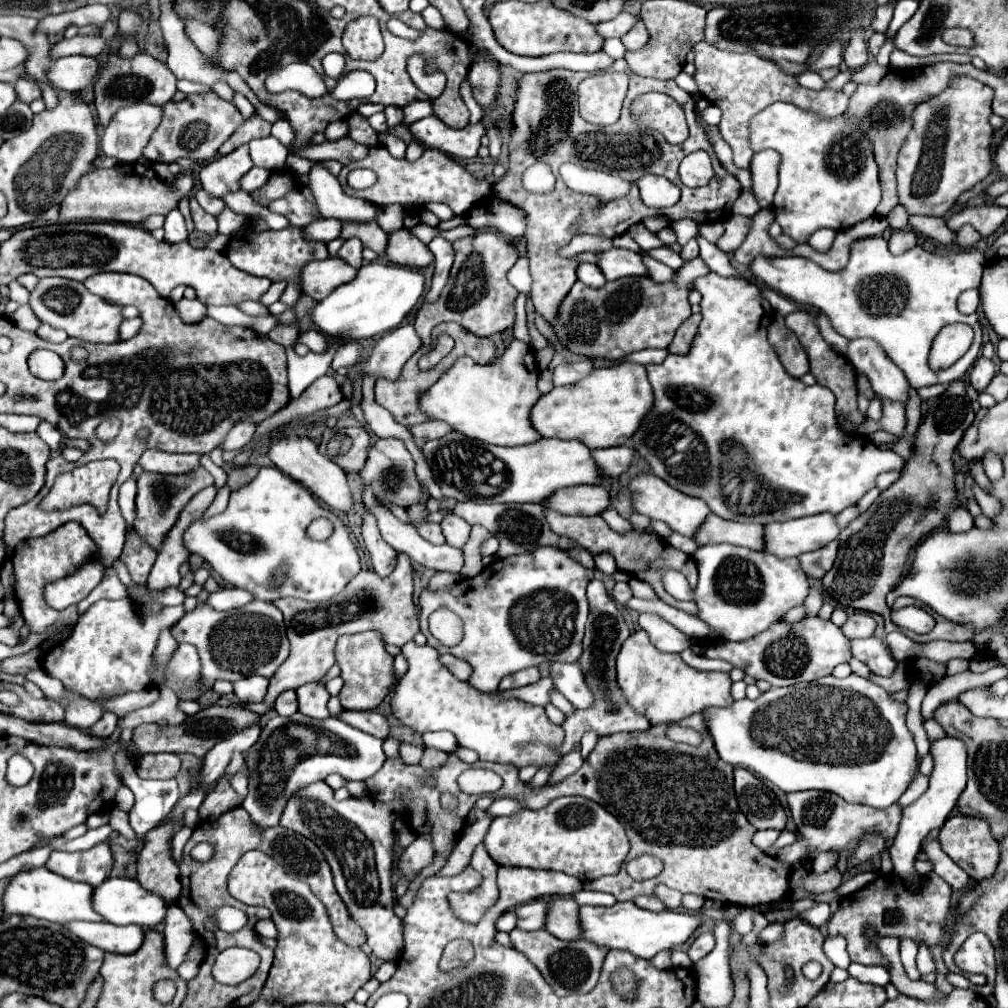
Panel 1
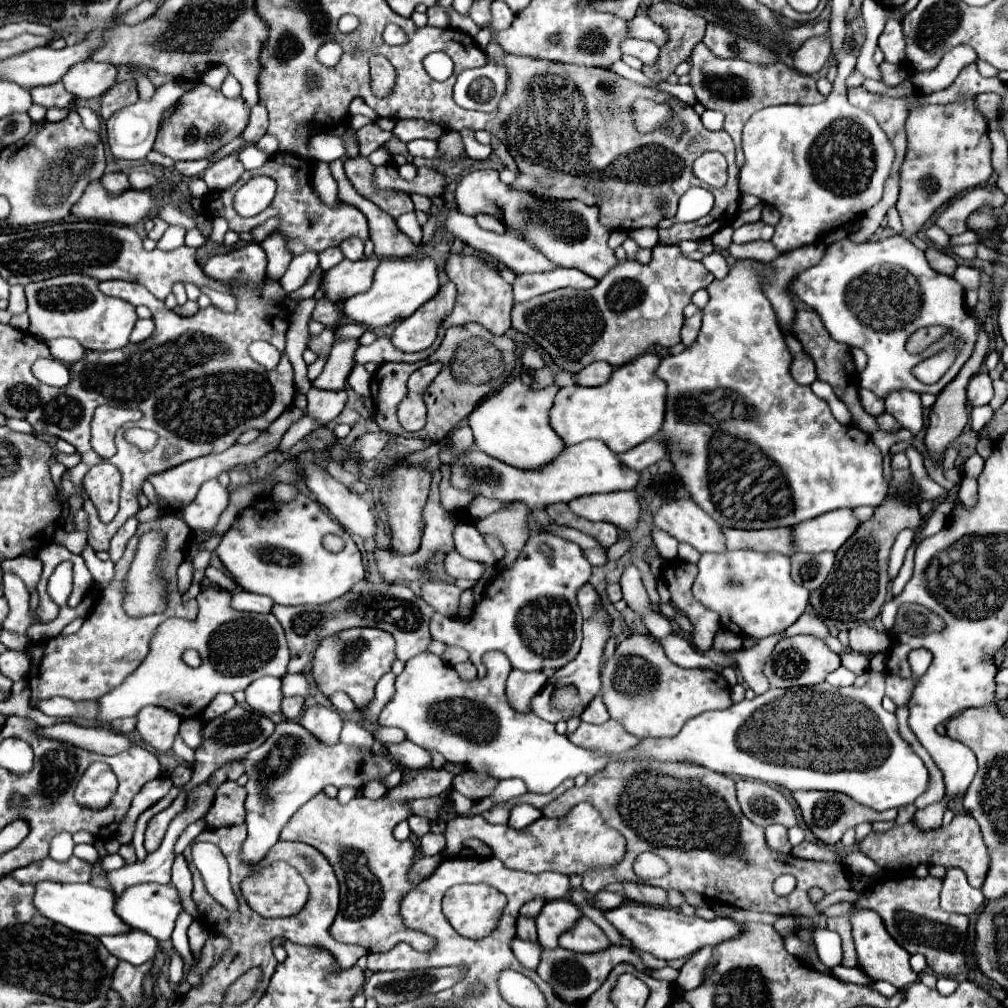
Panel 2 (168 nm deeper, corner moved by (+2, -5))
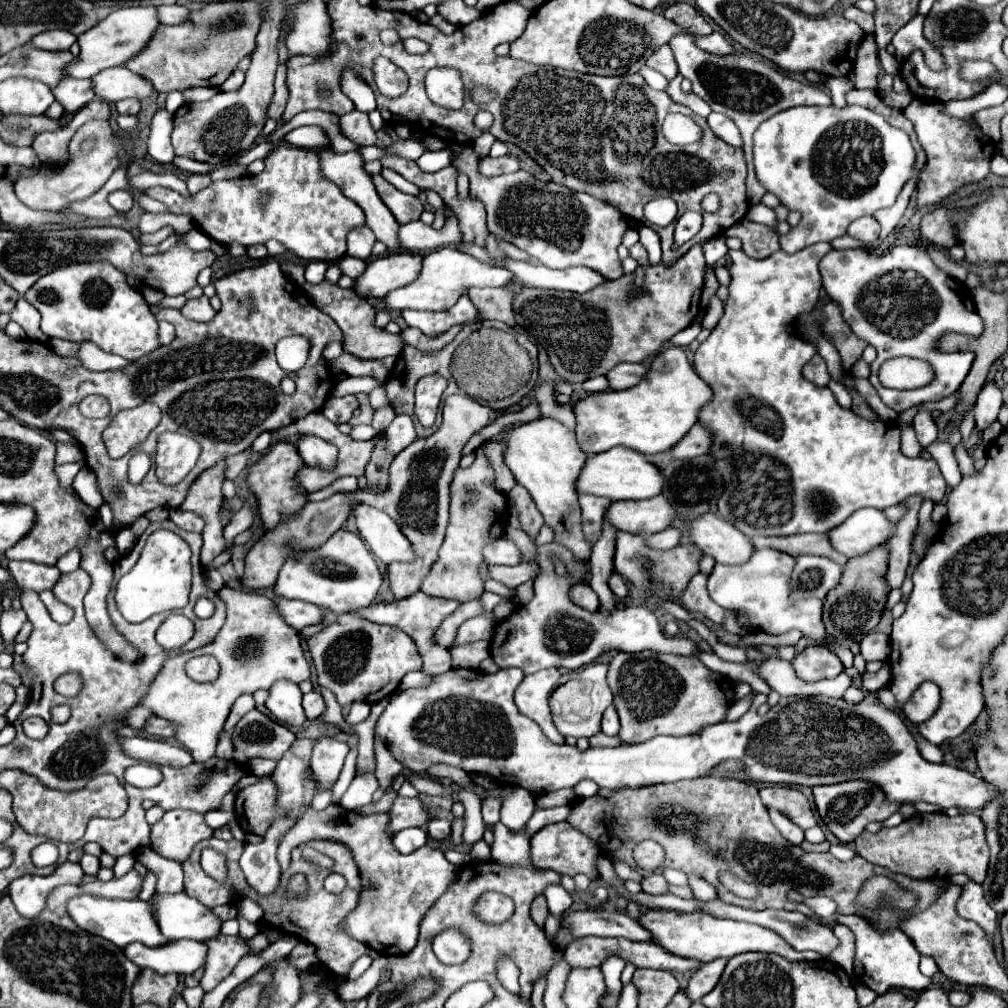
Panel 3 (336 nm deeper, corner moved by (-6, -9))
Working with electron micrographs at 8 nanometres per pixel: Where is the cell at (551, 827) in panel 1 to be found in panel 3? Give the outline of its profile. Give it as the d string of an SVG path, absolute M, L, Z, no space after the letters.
M557 822L557 824L545 826L531 838L531 862L535 868L541 868L541 870L551 868L565 876L575 876L583 872L593 880L597 874L595 856L597 856L597 848L591 844L591 840L579 830L575 830L569 822Z

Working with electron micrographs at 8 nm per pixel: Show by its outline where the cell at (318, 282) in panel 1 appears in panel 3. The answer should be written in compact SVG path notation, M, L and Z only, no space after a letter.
M395 252L379 256L369 262L365 272L355 280L355 294L367 300L379 300L387 292L401 288L417 278L421 270L421 256L409 252Z

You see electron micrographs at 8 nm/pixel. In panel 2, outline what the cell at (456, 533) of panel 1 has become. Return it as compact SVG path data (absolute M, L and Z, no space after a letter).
M463 522L455 528L455 548L457 552L467 558L467 560L479 560L479 562L485 562L489 566L493 566L497 560L493 556L493 552L489 550L489 546L485 544L485 538L479 534L479 530L469 524L469 522Z

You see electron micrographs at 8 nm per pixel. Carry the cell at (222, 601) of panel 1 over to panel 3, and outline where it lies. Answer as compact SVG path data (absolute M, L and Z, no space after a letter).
M285 598L275 602L275 610L295 630L301 630L305 626L317 624L323 618L323 612L325 612L323 608L319 608L315 604L307 604L307 602L301 602L301 600L285 600Z

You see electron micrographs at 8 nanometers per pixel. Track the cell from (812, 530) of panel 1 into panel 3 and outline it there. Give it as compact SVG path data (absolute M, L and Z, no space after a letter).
M861 508L859 512L853 512L839 528L827 532L827 536L837 552L853 558L885 544L893 536L893 524L881 510Z

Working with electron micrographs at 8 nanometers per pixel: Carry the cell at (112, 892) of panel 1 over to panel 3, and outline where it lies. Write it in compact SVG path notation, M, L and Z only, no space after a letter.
M185 892L167 896L153 894L151 906L159 930L163 930L163 936L169 940L191 938L203 942L219 934L221 920L199 900L187 896Z

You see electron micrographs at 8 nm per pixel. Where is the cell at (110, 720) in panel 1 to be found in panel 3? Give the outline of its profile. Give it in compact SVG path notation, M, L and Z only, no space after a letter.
M149 716L145 720L145 726L143 730L149 734L149 736L155 736L155 738L161 738L161 740L167 740L167 738L173 738L173 732L175 732L175 726L159 716Z

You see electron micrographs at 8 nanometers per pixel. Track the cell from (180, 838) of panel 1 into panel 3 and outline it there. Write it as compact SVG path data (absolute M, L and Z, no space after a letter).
M215 936L205 942L207 944L207 964L205 974L201 978L203 990L215 988L241 960L241 956L249 954L249 948L241 936Z

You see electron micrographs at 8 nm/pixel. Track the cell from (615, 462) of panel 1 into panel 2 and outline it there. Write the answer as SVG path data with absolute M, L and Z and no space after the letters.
M647 440L647 442L635 446L633 450L619 454L623 464L627 464L629 468L635 468L637 472L649 468L651 464L655 464L659 460L665 460L667 456L669 456L669 452L667 452L665 440Z

